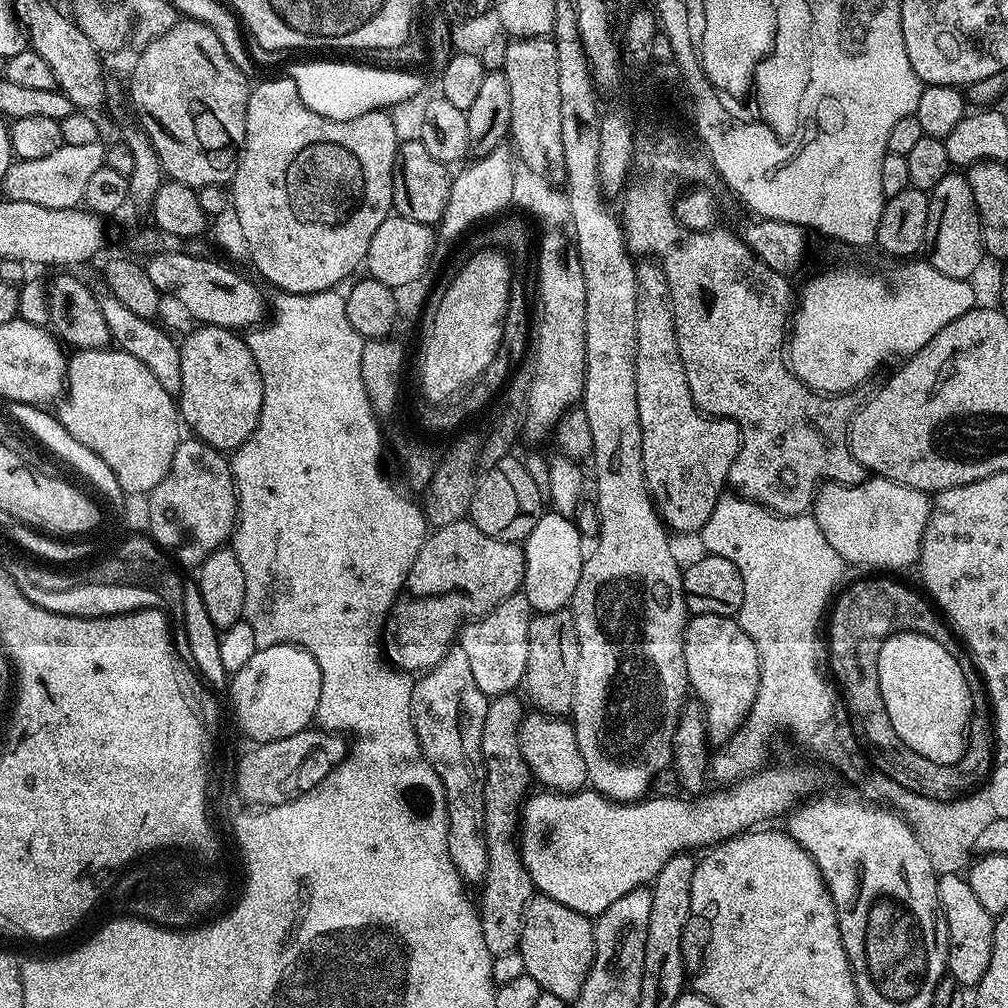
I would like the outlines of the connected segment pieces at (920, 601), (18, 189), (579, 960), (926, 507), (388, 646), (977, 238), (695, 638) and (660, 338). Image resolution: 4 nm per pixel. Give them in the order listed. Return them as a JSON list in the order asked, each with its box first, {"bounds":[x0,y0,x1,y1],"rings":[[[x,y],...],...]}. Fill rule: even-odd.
[{"bounds":[826,580,960,689],"rings":[[[860,580],[839,596],[840,593],[826,620],[828,664],[832,667],[831,679],[837,689],[844,685],[844,680],[856,680],[856,688],[864,688],[864,680],[878,684],[880,643],[899,632],[924,632],[942,642],[951,653],[960,647],[951,627],[931,599],[923,591],[915,592],[908,584],[899,584],[896,580]]]},{"bounds":[2,140,106,208],"rings":[[[100,140],[90,142],[87,146],[70,146],[65,143],[54,150],[54,154],[46,154],[46,158],[16,160],[2,178],[3,195],[9,200],[34,202],[34,206],[47,208],[74,208],[83,205],[89,179],[106,164],[106,148],[102,145]]]},{"bounds":[520,895,594,1002],"rings":[[[533,895],[524,911],[524,925],[520,931],[520,963],[523,971],[534,982],[538,982],[543,991],[558,994],[558,998],[569,1002],[576,999],[582,990],[582,982],[586,982],[586,974],[594,958],[594,924],[578,910],[570,910],[570,906],[562,906],[562,902],[554,902],[548,896]]]},{"bounds":[814,478,932,568],"rings":[[[865,478],[860,484],[825,483],[814,496],[814,515],[826,542],[838,550],[849,565],[865,564],[868,568],[908,568],[920,558],[928,516],[932,513],[929,493],[883,478]]]},{"bounds":[383,518,524,673],"rings":[[[468,518],[437,528],[414,558],[414,566],[392,606],[390,624],[396,627],[396,633],[383,633],[383,651],[388,651],[400,672],[427,673],[457,643],[465,618],[485,616],[510,594],[521,591],[523,583],[524,550],[519,543],[490,538]]]},{"bounds":[924,170,985,281],"rings":[[[953,170],[934,186],[928,197],[930,214],[926,222],[926,238],[924,248],[927,263],[934,266],[934,270],[942,270],[946,278],[971,281],[972,275],[980,268],[980,259],[985,259],[984,243],[980,233],[980,219],[978,210],[974,206],[974,190],[970,190],[967,175]]]},{"bounds":[684,614,760,745],"rings":[[[718,614],[693,615],[684,627],[684,657],[691,691],[704,709],[708,738],[713,745],[727,742],[748,717],[760,685],[760,655],[756,643],[742,630],[739,619]]]},{"bounds":[636,258,740,534],"rings":[[[648,258],[641,260],[644,261],[639,261],[636,264],[636,337],[638,338],[638,346],[636,347],[636,385],[638,386],[638,418],[642,426],[642,466],[644,467],[644,477],[646,478],[648,493],[651,494],[652,502],[656,505],[657,513],[665,525],[673,533],[692,532],[692,534],[696,534],[706,526],[706,522],[714,514],[714,506],[720,501],[721,496],[725,495],[730,466],[740,449],[740,428],[730,419],[709,416],[696,407],[694,398],[690,394],[690,386],[686,382],[686,370],[680,357],[678,342],[672,344],[673,332],[668,332],[668,316],[664,316],[664,292],[668,289],[668,279],[659,263],[653,262]]]}]

